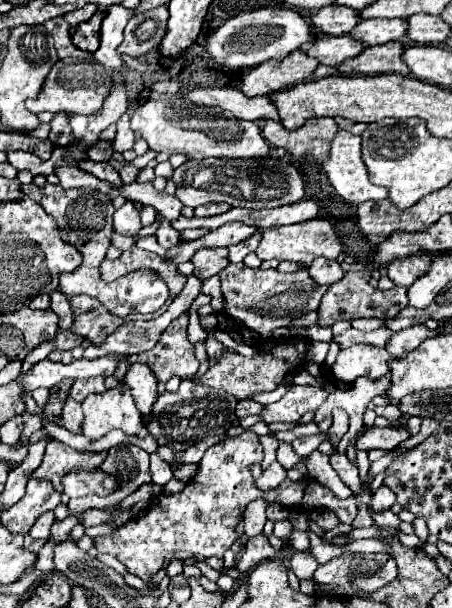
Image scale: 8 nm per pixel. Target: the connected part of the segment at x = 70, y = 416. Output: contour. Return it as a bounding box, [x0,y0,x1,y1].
[63,398,83,434]

